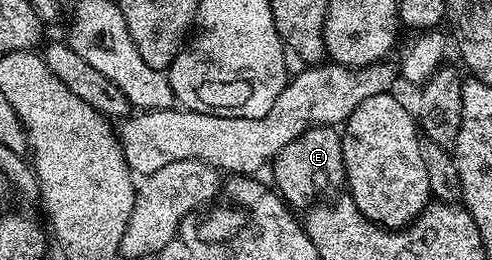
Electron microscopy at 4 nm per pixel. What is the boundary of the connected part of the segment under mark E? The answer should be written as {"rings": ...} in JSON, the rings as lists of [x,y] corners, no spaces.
{"rings":[[[335,126],[310,128],[309,131],[293,138],[273,161],[275,167],[274,187],[292,209],[303,210],[322,201],[330,192],[338,193],[344,187],[343,137]]]}

